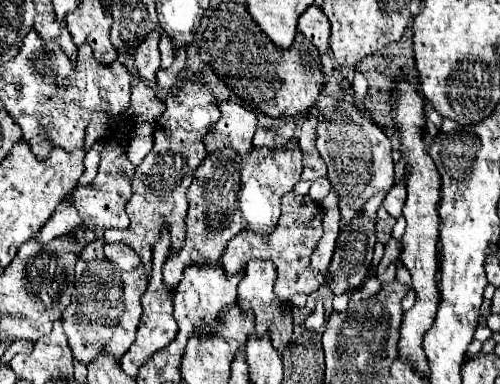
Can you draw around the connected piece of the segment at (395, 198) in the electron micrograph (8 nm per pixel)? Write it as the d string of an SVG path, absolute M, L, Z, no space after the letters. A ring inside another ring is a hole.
M404 183L400 185L394 185L390 189L390 193L384 197L382 201L382 207L394 217L394 219L400 219L402 217L402 207L404 207L404 201L406 201L406 187Z

